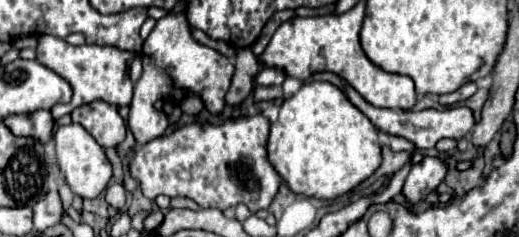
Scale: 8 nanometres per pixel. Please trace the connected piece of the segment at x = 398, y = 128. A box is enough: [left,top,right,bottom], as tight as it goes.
[311,72,475,149]

